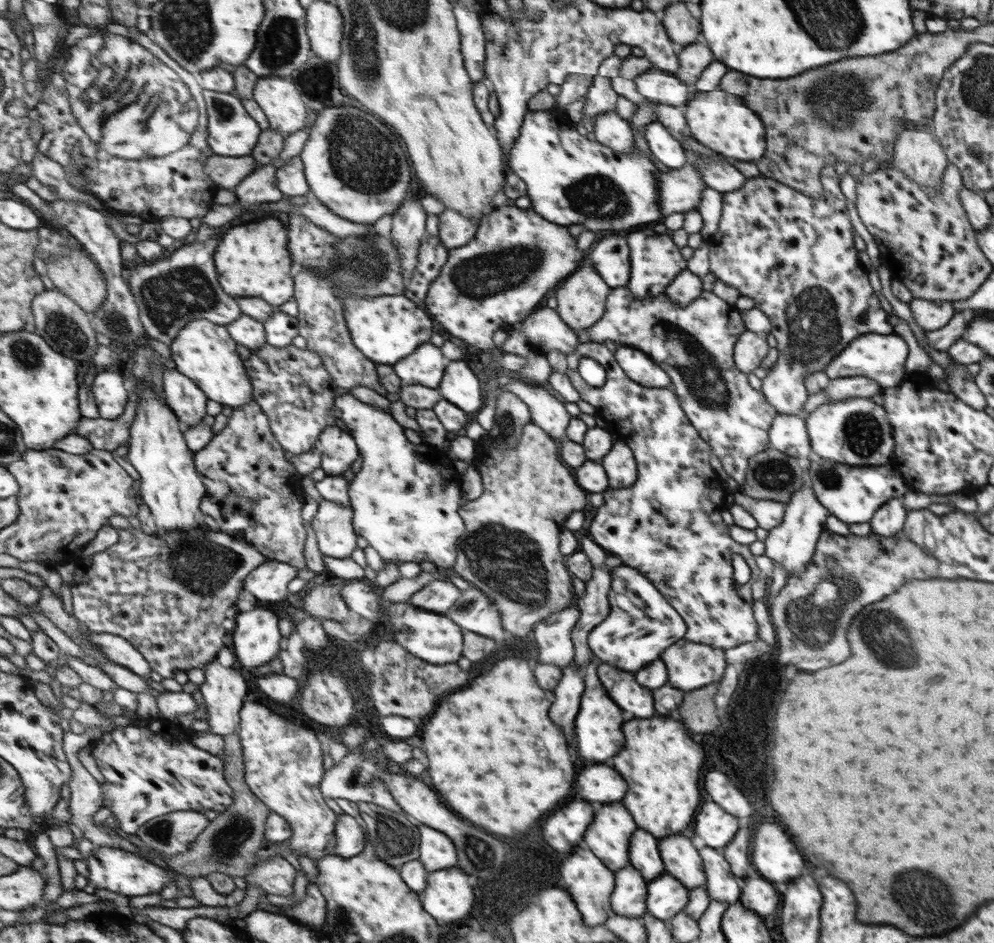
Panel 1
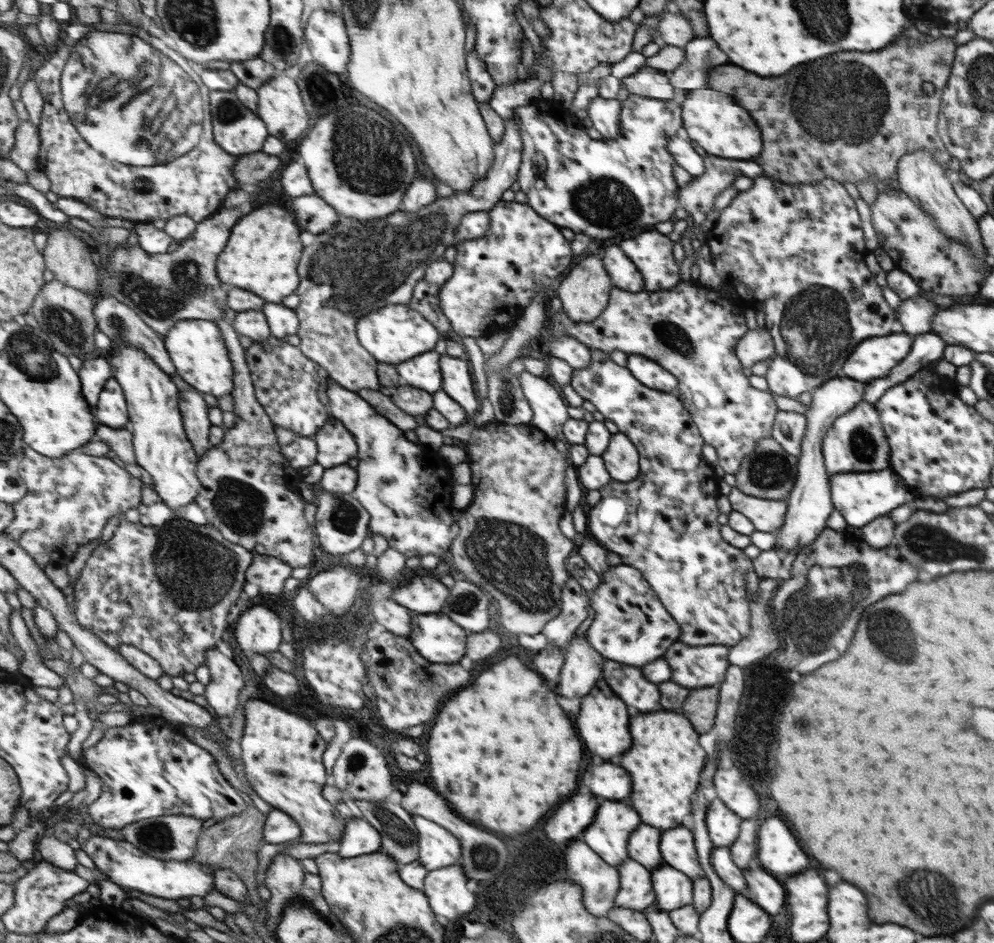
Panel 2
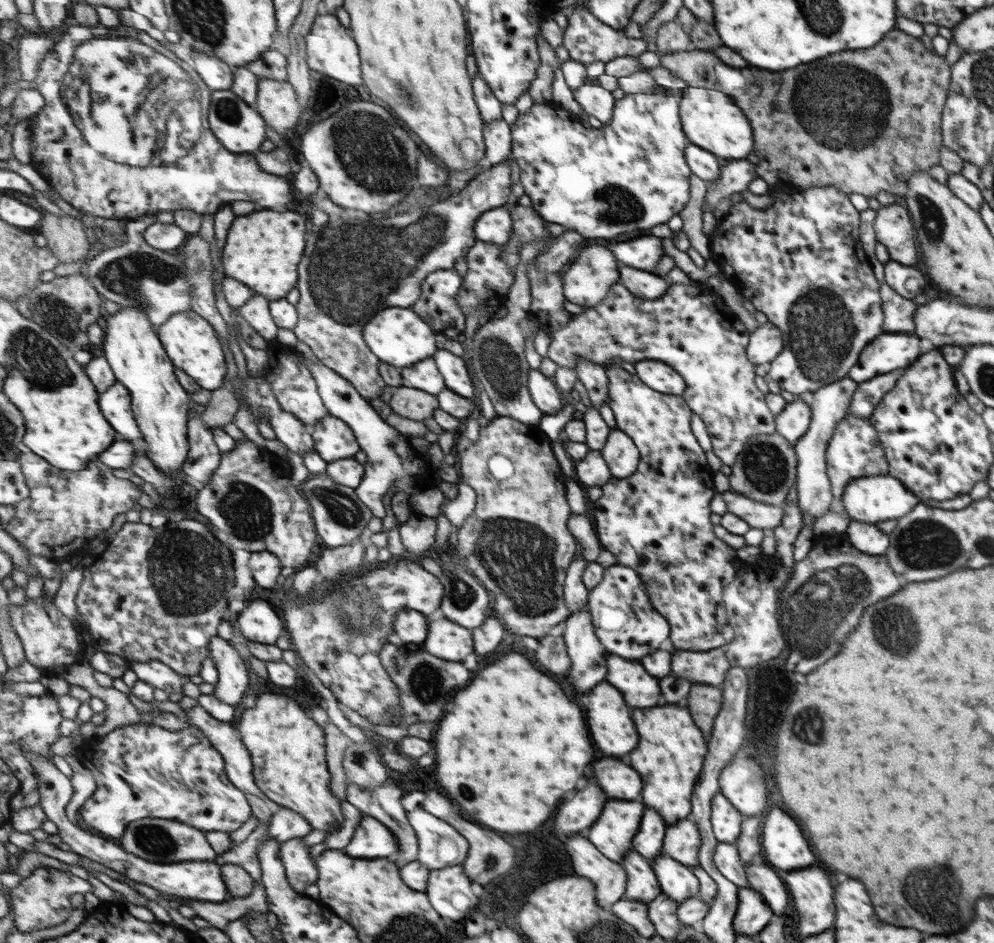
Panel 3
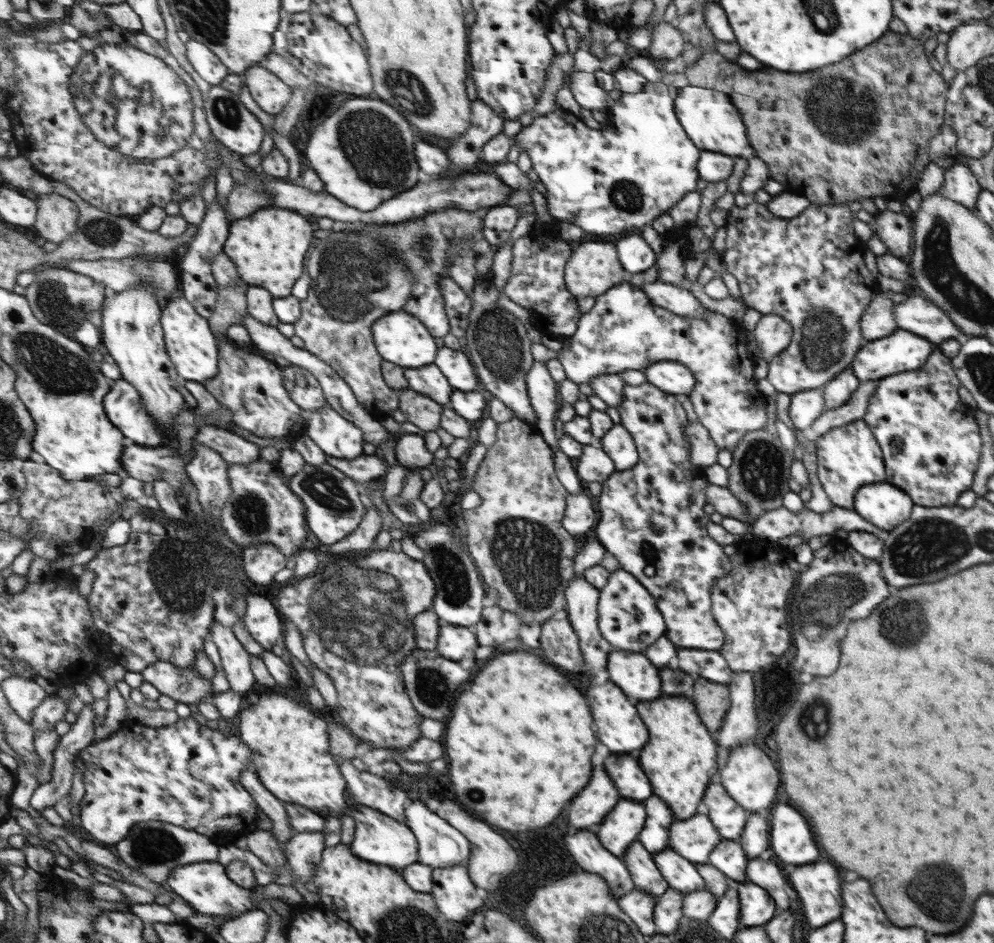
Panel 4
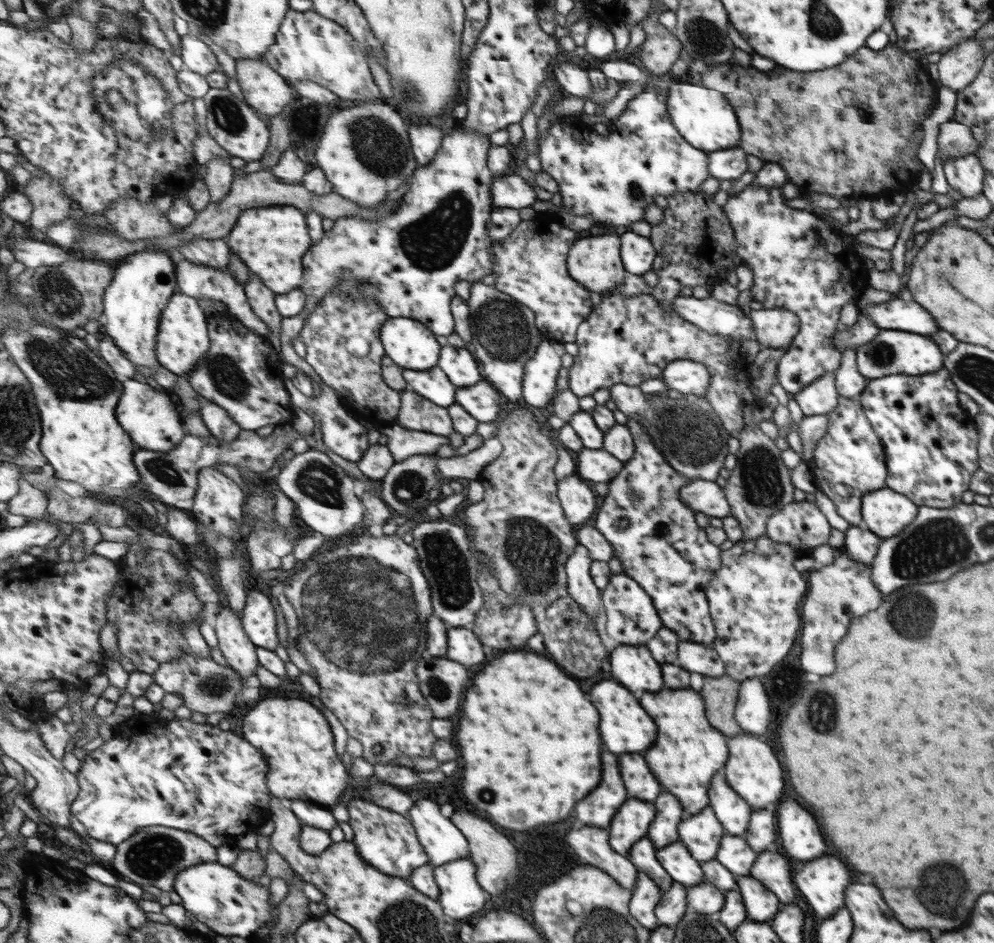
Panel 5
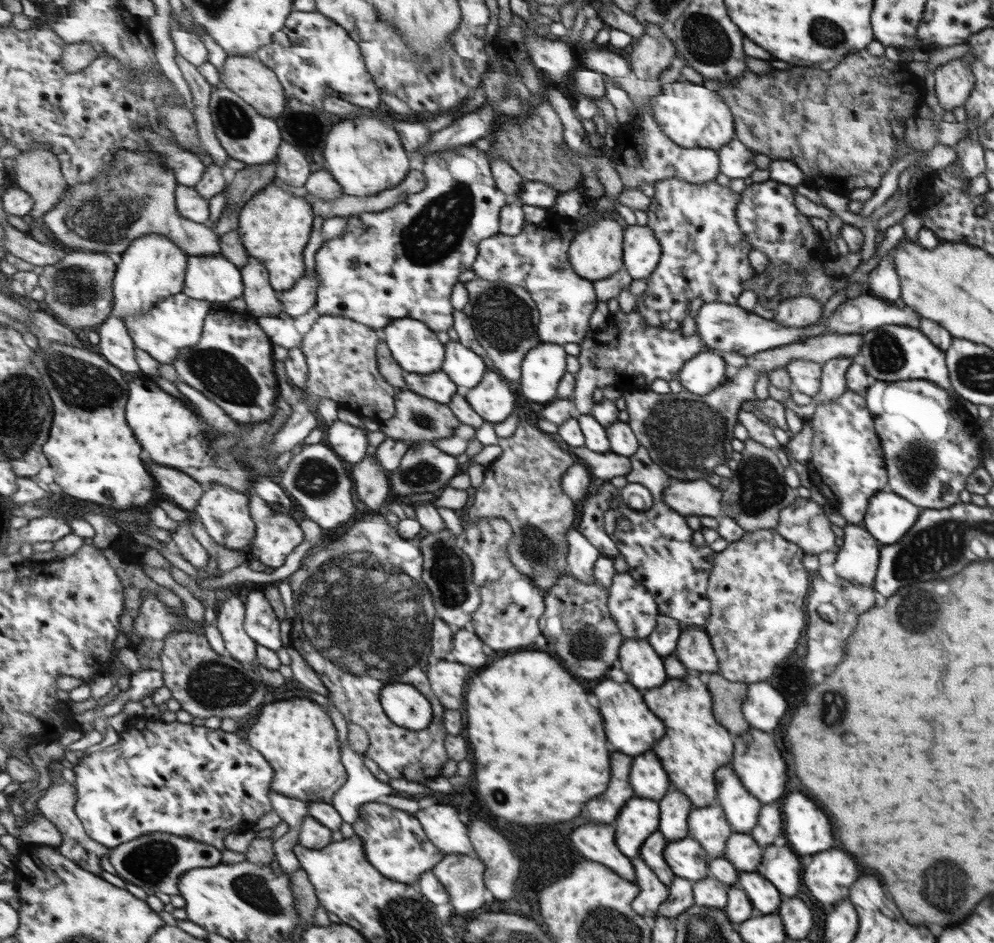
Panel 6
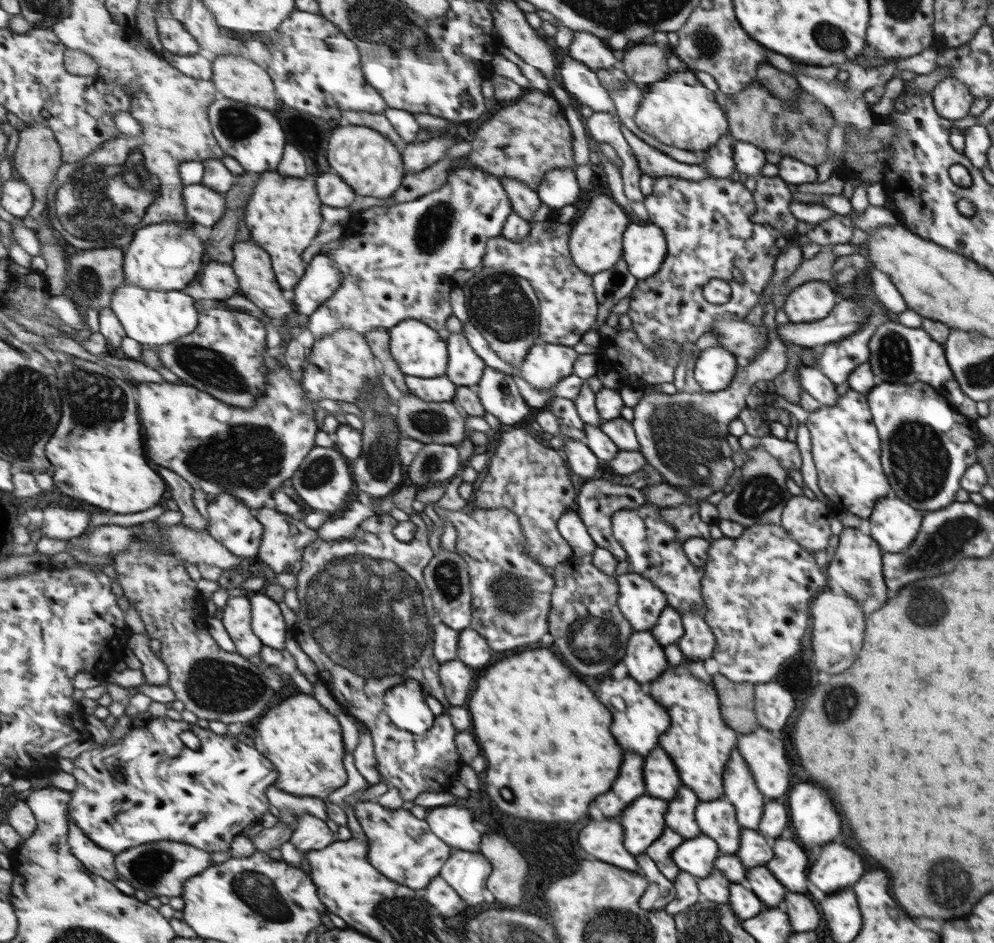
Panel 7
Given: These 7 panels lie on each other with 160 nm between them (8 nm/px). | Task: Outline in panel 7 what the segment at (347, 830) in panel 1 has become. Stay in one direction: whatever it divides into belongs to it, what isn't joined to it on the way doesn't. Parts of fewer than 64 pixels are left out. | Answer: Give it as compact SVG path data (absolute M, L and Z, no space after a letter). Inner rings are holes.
M375 800L359 801L355 809L359 823L370 840L369 860L373 860L373 866L381 874L421 892L441 874L453 848L432 831L427 820L421 819L409 809L390 809Z

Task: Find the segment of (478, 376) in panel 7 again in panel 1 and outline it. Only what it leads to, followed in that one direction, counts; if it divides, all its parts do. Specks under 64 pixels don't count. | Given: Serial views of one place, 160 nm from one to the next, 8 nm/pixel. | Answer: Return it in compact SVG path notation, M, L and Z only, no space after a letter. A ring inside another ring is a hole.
M463 360L451 361L445 371L445 380L440 384L443 396L457 404L467 413L478 412L483 408L483 390L481 380Z

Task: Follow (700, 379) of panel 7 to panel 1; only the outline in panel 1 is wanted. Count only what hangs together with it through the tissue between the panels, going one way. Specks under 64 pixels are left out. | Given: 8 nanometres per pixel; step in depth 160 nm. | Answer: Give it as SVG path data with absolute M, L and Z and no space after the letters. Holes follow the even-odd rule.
M617 345L613 353L617 364L631 380L649 388L666 388L671 385L671 377L640 349Z

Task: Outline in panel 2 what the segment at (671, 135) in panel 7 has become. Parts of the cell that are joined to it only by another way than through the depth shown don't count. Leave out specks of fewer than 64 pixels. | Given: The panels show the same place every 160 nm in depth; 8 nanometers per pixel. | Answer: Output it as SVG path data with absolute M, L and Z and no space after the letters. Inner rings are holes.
M705 87L686 92L680 103L687 139L701 146L707 155L733 160L755 160L760 153L762 142L758 126L731 95Z

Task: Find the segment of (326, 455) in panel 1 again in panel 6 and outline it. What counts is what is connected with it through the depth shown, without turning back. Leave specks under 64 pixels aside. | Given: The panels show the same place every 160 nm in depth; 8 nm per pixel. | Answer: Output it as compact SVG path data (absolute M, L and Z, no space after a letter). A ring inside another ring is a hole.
M341 420L329 427L328 442L330 448L351 466L360 463L371 450L366 433Z

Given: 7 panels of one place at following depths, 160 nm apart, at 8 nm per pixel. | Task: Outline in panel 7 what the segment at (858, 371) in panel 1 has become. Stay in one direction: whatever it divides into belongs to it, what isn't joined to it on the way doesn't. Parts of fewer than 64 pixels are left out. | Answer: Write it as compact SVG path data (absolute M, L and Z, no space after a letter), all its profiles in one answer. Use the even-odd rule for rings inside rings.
M881 322L869 339L868 347L871 349L869 355L869 366L875 376L879 376L882 382L889 384L911 384L911 382L925 382L937 388L937 392L943 392L949 396L947 400L956 405L957 413L962 413L974 422L978 416L975 401L967 398L955 379L943 356L941 344L937 344L921 328L905 328L897 322Z

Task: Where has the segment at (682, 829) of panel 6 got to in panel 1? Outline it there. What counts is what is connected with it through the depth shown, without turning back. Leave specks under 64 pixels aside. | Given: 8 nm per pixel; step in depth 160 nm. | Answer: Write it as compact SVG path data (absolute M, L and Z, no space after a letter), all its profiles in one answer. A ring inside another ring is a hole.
M643 830L637 832L637 836L633 836L633 844L629 844L628 857L631 866L646 882L666 872L664 861L660 859L659 840Z

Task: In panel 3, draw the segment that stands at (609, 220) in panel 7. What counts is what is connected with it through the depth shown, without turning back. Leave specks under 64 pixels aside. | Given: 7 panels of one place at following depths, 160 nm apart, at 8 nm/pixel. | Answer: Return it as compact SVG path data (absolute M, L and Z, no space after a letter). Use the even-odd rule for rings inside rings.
M587 246L564 267L563 293L567 302L586 308L606 298L611 284L617 282L617 262L603 246Z

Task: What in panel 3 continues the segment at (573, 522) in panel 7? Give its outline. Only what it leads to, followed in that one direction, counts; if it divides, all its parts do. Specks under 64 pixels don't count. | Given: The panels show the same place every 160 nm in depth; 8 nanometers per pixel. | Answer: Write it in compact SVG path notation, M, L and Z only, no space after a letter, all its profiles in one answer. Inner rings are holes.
M586 604L568 616L560 632L571 660L567 674L575 678L575 690L585 692L603 682L607 674L607 652L596 637Z

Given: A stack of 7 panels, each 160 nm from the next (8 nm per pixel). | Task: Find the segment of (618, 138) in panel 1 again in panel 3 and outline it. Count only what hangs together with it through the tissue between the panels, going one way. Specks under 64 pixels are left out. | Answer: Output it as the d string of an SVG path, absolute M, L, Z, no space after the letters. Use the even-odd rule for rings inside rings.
M586 78L572 95L587 116L597 118L602 124L611 122L614 99L608 90Z

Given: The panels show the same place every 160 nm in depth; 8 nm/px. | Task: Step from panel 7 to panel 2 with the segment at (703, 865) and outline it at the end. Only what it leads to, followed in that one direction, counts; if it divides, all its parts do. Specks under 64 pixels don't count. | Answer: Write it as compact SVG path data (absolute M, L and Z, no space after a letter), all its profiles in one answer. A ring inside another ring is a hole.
M662 862L650 872L655 908L665 913L692 904L692 880L676 868Z

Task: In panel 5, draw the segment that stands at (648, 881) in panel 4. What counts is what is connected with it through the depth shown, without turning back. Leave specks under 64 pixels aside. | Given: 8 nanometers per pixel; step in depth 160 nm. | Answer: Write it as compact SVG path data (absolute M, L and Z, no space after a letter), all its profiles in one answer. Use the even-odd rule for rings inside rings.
M646 836L632 844L633 850L629 852L629 860L637 868L638 872L643 871L661 892L667 891L672 883L672 878L663 870L655 856L656 848Z

